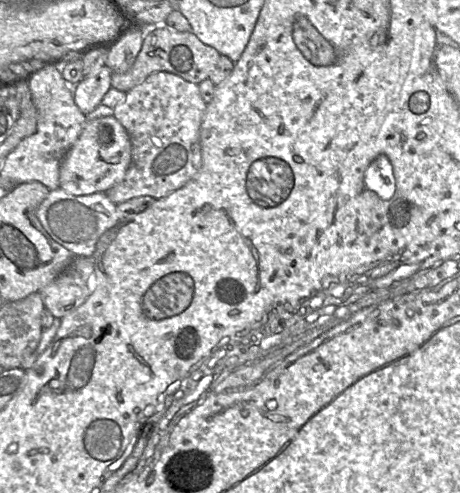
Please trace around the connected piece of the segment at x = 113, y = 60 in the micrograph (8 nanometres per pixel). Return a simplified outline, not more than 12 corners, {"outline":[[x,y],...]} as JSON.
{"outline":[[128,23],[109,50],[105,65],[127,72],[144,38],[157,26]]}

